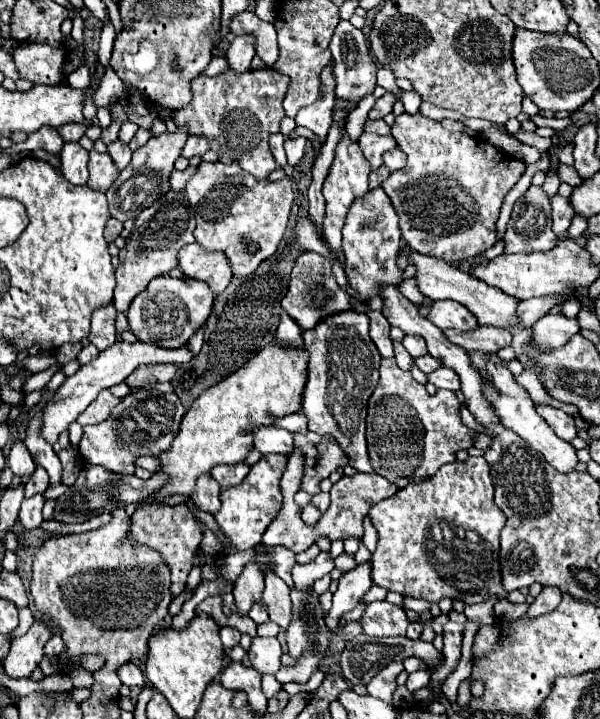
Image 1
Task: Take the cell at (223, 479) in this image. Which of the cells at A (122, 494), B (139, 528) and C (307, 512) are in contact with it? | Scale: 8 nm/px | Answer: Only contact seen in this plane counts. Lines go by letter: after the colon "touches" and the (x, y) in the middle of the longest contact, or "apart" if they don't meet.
A: apart
B: apart
C: apart

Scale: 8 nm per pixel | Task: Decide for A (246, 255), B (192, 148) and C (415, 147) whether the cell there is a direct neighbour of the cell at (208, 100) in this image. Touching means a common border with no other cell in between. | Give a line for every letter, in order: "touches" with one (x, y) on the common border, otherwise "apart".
A: touches (243, 169)
B: touches (205, 137)
C: apart

